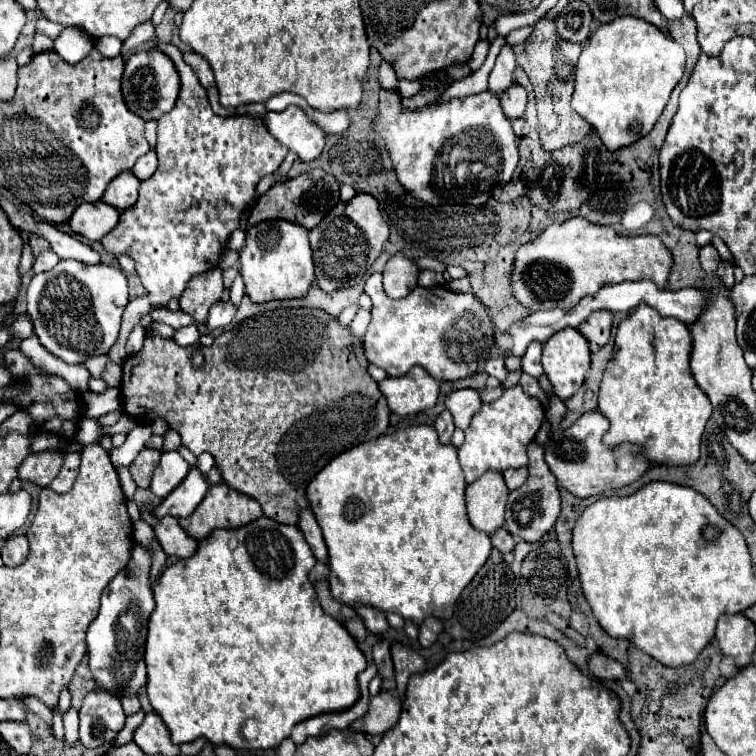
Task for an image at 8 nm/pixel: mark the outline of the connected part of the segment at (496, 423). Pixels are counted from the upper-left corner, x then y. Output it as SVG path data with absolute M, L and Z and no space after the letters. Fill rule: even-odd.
M521 385L505 389L505 393L491 403L483 403L481 411L473 417L469 429L465 431L465 443L459 447L459 463L463 467L467 483L475 481L489 469L505 471L507 467L525 467L525 449L535 439L535 433L539 431L543 419L545 411L541 403L529 397Z

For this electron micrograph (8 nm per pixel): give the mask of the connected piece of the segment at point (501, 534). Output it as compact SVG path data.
M505 527L497 529L497 531L491 535L491 541L493 541L493 547L497 547L501 553L509 553L509 551L513 551L513 547L515 547L515 539L513 539L513 535L511 535Z

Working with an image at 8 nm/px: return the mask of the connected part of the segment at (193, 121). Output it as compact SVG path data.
M157 41L155 47L177 67L181 91L173 111L157 121L155 151L159 167L155 175L141 183L137 203L131 209L121 211L115 231L101 239L107 253L115 257L133 257L137 275L145 281L147 289L145 297L128 303L118 339L108 353L109 359L119 365L128 356L126 341L131 330L140 324L141 317L149 314L151 307L165 305L171 297L181 297L193 275L217 267L229 235L239 227L241 211L257 201L255 185L261 177L273 173L289 153L267 135L263 119L215 115L205 89L183 61L181 51L175 45L161 41Z

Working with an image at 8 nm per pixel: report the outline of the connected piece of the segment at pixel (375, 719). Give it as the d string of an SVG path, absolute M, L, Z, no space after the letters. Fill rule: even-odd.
M381 691L379 695L371 697L369 711L363 719L349 725L353 731L363 731L367 735L383 735L391 725L397 723L401 711L399 699L395 699L389 691Z

